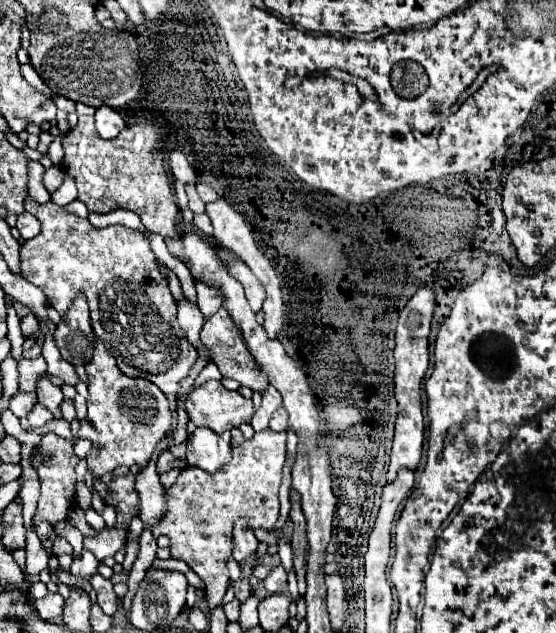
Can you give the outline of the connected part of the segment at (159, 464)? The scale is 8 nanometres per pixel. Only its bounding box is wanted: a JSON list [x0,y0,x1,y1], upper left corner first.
[156,451,186,475]

